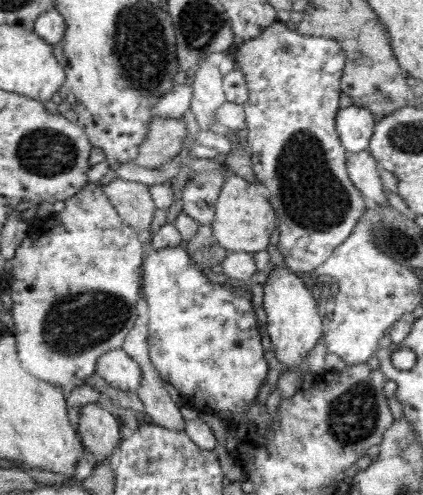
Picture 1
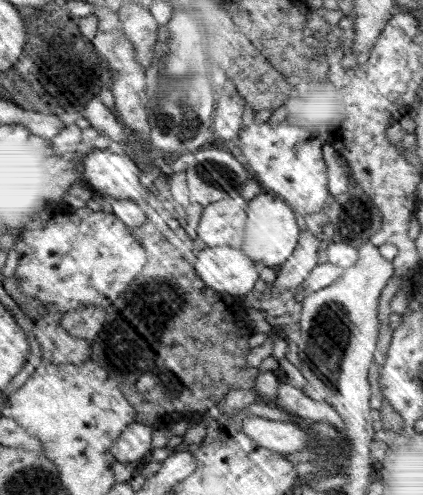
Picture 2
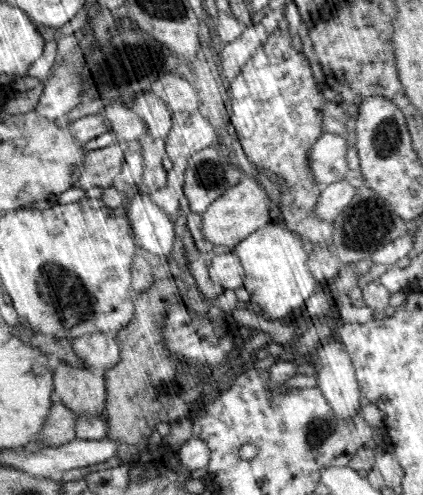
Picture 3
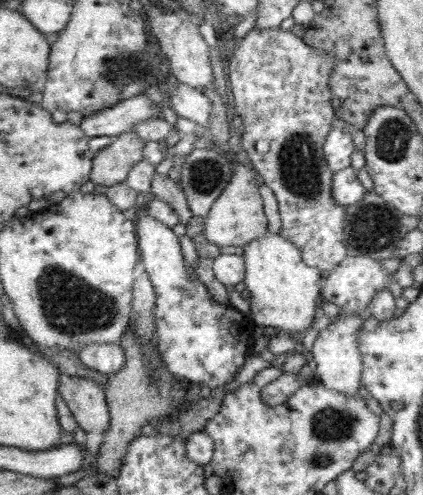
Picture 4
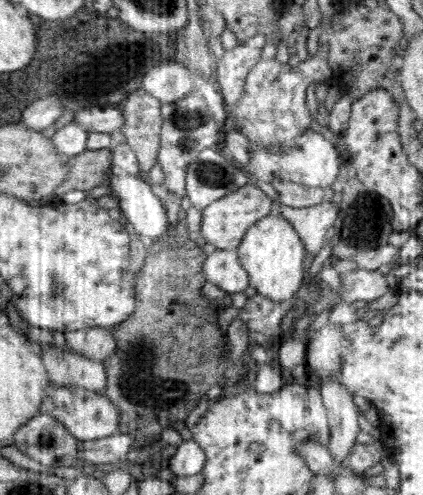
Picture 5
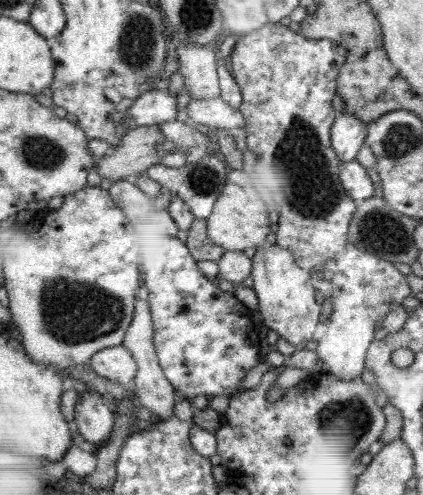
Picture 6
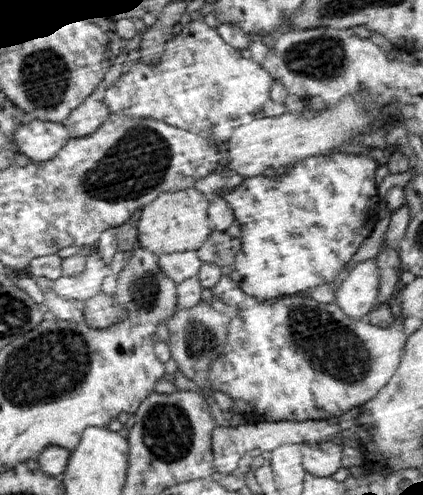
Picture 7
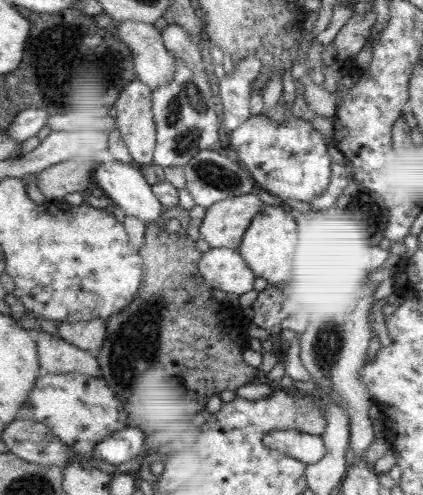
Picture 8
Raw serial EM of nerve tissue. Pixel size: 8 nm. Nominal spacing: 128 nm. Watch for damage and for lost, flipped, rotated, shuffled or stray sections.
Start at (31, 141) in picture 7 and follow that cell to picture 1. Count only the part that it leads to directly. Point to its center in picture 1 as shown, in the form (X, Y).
(354, 125)

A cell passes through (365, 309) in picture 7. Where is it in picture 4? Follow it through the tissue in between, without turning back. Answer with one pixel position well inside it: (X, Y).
(106, 358)

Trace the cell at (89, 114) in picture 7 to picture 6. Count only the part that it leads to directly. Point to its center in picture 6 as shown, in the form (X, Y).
(356, 182)

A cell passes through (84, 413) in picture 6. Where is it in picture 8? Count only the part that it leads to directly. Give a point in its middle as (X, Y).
(54, 355)

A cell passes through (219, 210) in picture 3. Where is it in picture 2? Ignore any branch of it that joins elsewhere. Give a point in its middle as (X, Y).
(223, 223)

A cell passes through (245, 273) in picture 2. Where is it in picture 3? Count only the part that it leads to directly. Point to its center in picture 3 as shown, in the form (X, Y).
(225, 269)

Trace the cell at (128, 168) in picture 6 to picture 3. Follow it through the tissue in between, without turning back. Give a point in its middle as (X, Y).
(101, 167)

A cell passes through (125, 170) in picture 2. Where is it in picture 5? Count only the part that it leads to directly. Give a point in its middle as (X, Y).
(140, 208)

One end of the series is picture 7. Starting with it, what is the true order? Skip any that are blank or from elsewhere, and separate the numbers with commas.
7, 1, 6, 4, 3, 5, 8, 2

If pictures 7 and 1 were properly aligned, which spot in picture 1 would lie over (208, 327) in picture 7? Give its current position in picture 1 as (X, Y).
(136, 221)

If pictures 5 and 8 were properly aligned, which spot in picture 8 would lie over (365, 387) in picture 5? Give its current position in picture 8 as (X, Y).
(365, 387)

